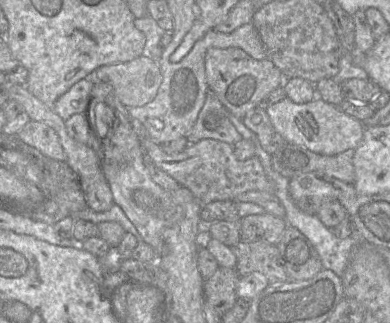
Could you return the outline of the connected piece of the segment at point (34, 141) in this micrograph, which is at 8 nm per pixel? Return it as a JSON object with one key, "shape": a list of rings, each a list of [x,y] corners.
{"shape":[[[30,120],[17,135],[24,143],[39,150],[46,158],[66,162],[66,155],[58,134],[47,124]]]}

